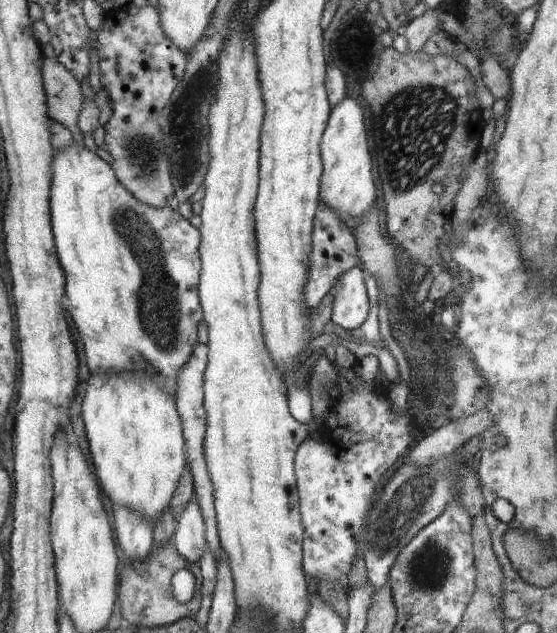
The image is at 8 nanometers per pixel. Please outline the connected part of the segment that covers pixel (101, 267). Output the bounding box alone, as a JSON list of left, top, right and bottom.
[51,142,202,395]

